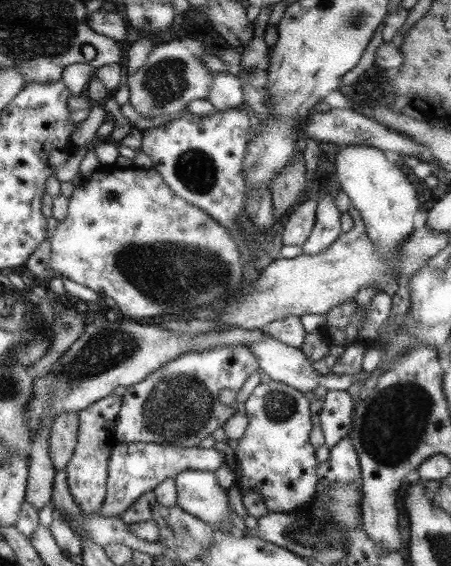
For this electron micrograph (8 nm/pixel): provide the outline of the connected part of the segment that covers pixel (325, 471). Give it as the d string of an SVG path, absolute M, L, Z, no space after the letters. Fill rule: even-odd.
M348 436L330 448L329 458L319 463L317 475L320 489L328 488L334 482L350 482L361 478L358 454Z

